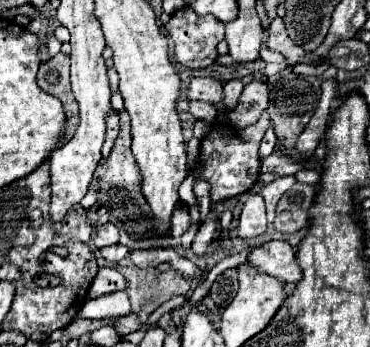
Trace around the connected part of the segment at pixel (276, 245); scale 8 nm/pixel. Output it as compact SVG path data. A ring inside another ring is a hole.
M273 240L255 248L249 254L247 264L283 282L297 282L301 278L301 268L295 262L295 250L289 242Z

